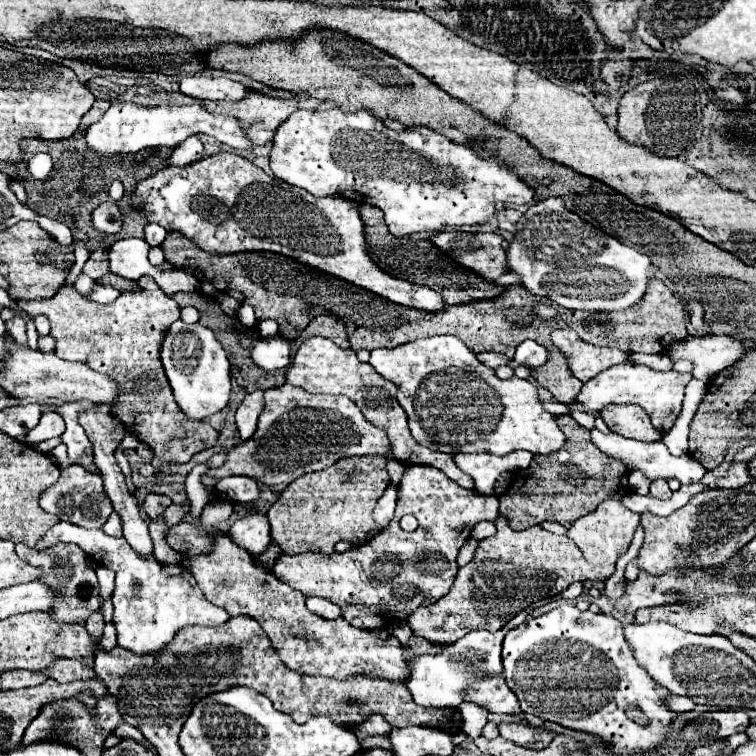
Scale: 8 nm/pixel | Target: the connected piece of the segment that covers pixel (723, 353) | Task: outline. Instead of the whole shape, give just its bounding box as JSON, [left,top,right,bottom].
[669,337,745,381]

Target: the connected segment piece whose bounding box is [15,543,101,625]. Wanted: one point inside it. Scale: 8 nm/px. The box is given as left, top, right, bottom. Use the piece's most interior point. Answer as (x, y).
(66, 571)

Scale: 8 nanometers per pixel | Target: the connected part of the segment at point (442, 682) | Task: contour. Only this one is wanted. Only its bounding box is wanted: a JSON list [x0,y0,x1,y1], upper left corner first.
[407,615,525,707]

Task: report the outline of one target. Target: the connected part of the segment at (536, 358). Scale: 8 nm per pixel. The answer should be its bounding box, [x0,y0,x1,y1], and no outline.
[513,339,549,367]

